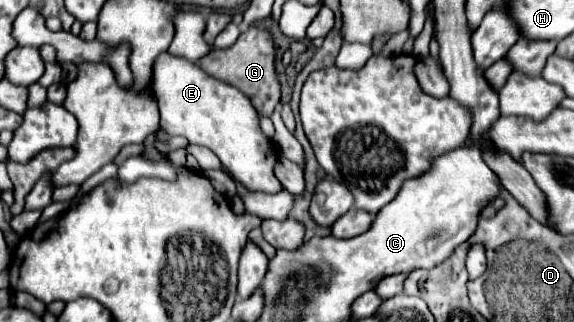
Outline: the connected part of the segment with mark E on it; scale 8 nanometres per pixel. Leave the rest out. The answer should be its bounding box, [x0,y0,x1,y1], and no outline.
[151,52,283,194]

